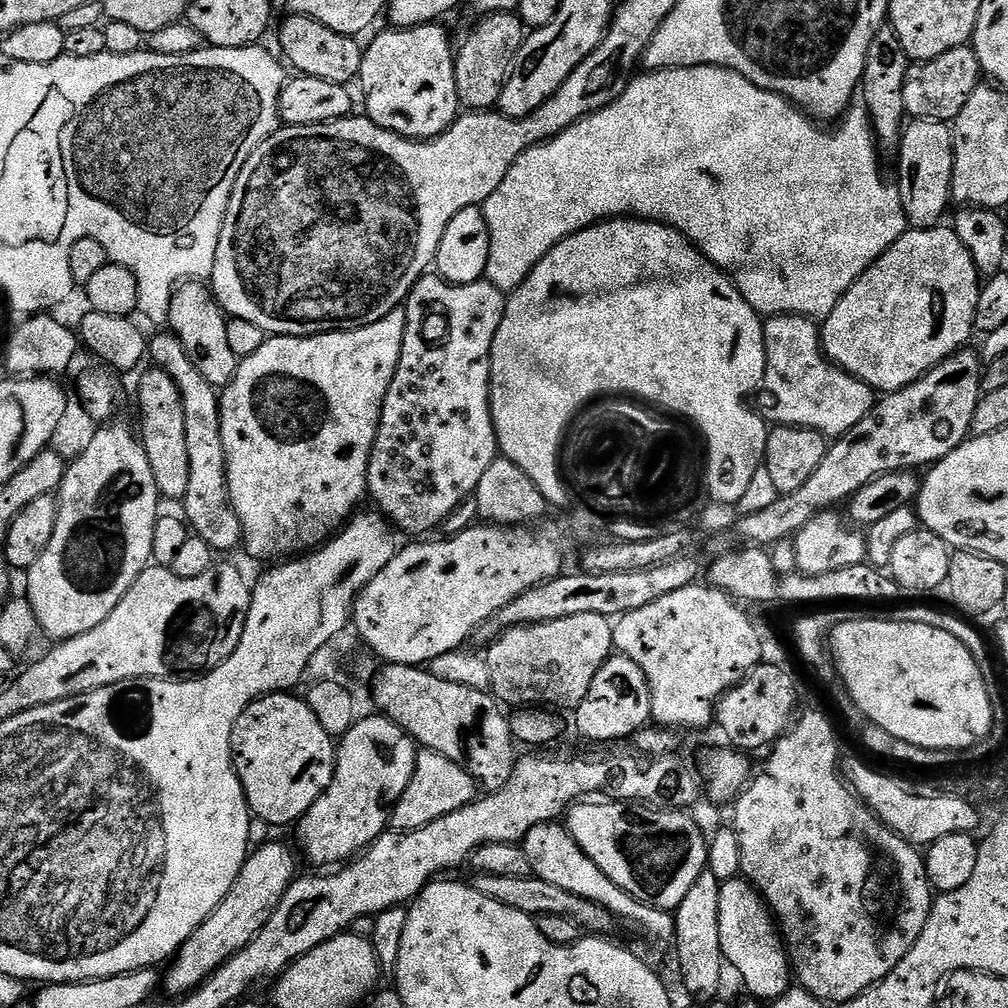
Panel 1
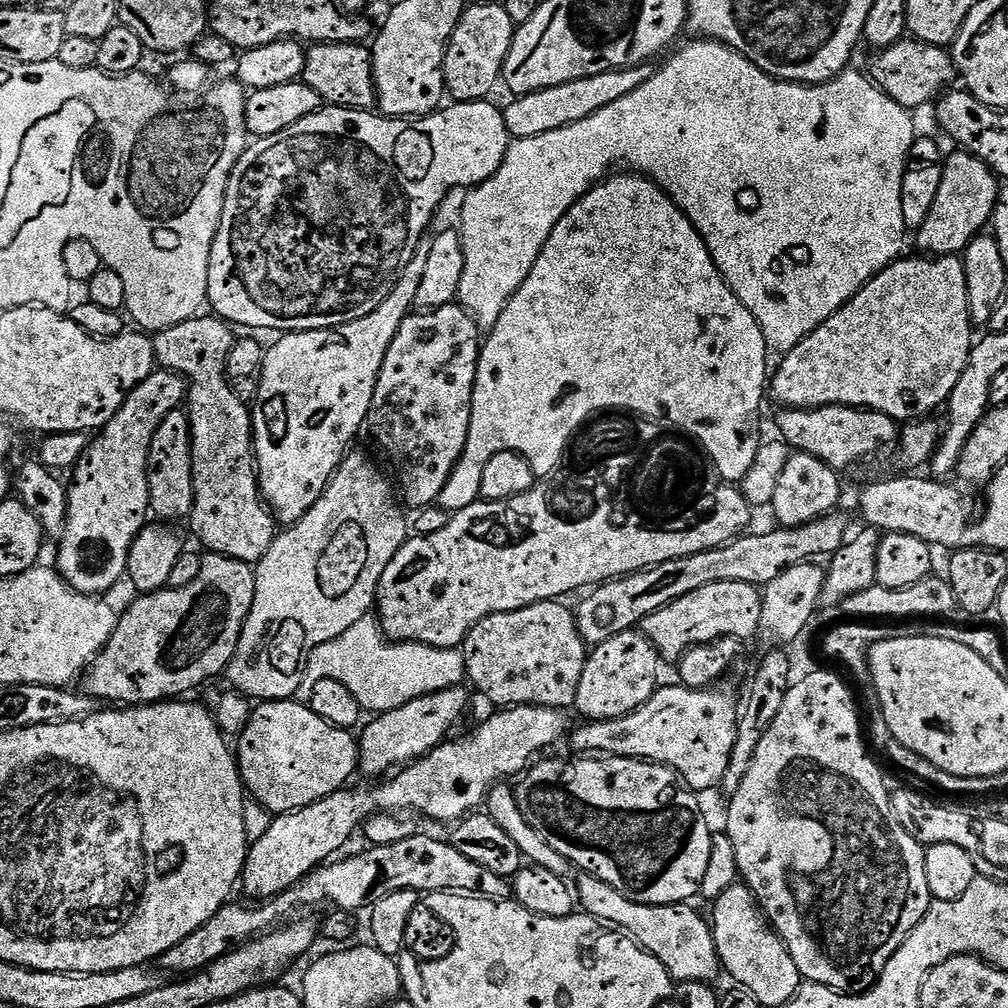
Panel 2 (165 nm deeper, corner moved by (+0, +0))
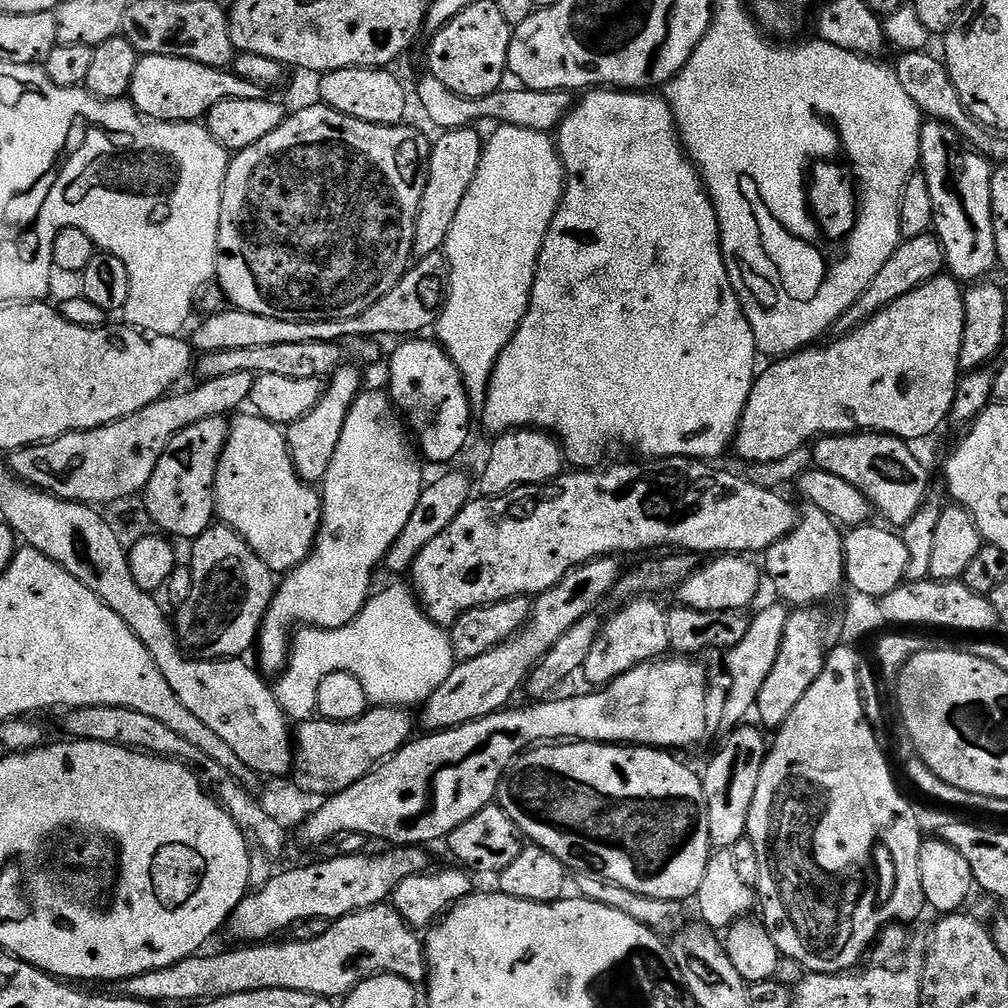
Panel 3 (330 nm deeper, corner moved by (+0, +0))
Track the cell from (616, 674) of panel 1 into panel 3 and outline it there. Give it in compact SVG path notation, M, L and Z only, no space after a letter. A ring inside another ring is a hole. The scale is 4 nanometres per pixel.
M651 595L633 598L620 606L620 609L609 620L603 621L600 636L594 642L594 646L590 650L590 658L586 658L582 669L582 676L585 676L592 683L592 686L607 686L620 676L635 673L639 664L659 660L669 651L670 633L666 626L668 613L665 605L660 605L656 600L659 599L653 598Z

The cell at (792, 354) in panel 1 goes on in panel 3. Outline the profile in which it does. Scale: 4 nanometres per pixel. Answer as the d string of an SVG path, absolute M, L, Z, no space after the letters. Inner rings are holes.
M850 432L819 437L812 448L812 459L815 467L846 478L850 486L858 486L875 511L889 520L889 525L903 526L918 514L930 491L928 472L912 448L909 441L886 432Z

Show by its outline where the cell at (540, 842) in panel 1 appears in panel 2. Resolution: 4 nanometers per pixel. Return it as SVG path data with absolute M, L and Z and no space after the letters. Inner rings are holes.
M584 874L579 878L581 880L577 879L574 884L579 907L600 923L631 936L647 952L654 954L654 958L666 966L673 981L702 984L715 981L715 976L721 975L722 965L712 937L712 925L691 908L691 903L639 904L596 876Z

